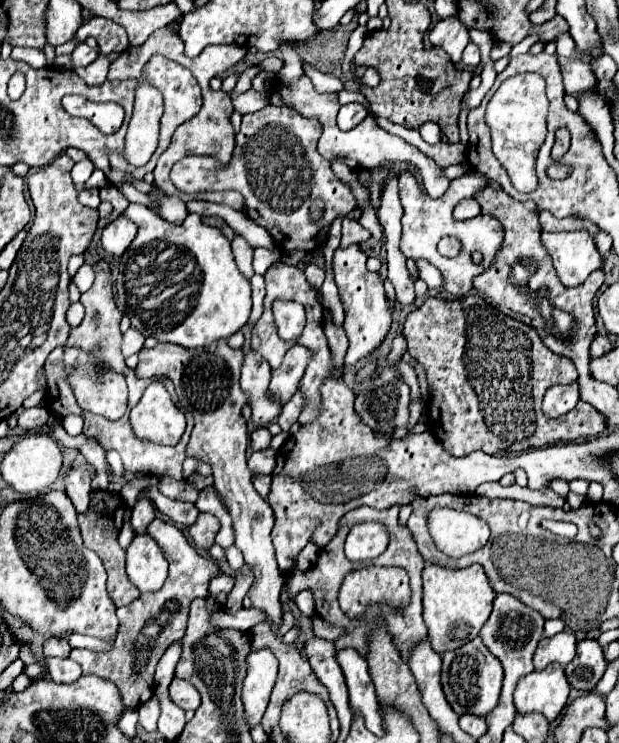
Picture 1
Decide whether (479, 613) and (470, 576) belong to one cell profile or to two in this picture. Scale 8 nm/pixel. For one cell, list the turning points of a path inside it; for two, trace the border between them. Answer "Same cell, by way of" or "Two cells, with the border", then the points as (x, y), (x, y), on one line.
Same cell, by way of (470, 595)

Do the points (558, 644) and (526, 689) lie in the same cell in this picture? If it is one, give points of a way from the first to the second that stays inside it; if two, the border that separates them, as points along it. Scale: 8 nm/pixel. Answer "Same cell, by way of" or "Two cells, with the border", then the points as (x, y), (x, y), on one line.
Two cells, with the border (534, 670), (542, 671), (551, 663), (560, 663), (562, 666), (564, 666)

